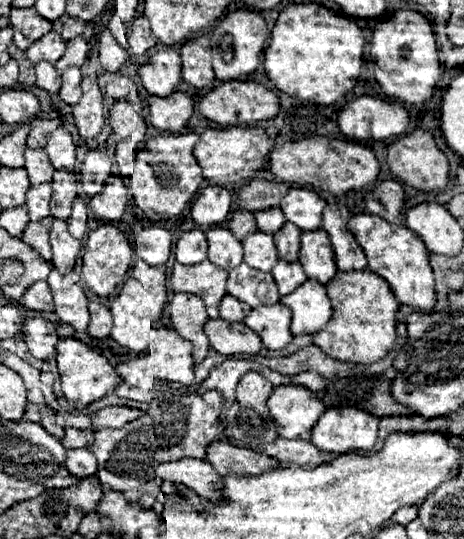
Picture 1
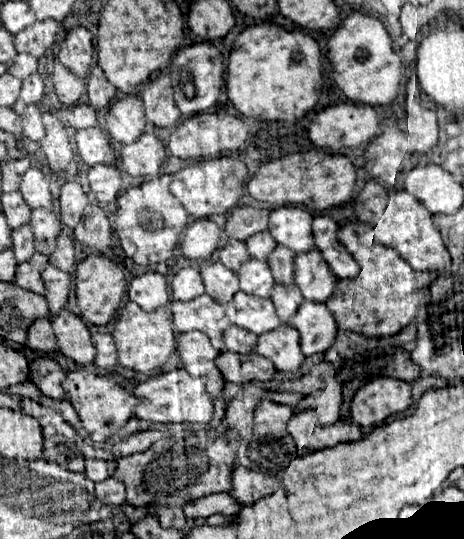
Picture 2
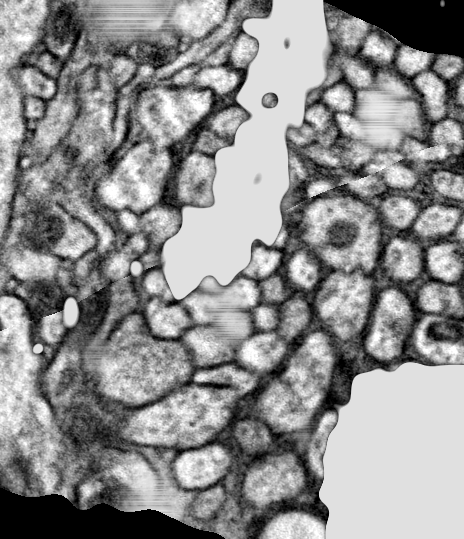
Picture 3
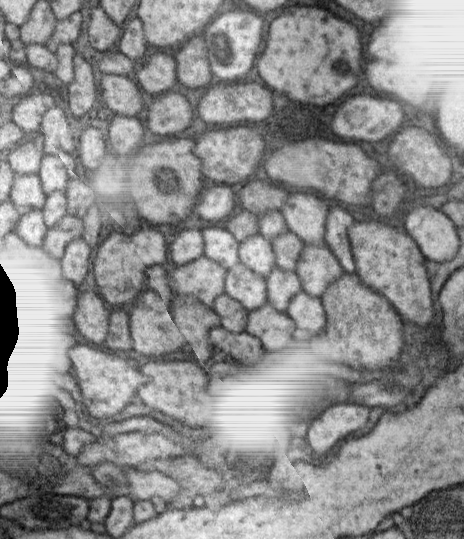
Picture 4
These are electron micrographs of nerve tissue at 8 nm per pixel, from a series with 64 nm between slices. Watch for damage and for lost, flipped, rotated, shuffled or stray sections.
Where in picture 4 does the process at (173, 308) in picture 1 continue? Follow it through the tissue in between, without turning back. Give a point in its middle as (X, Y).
(194, 323)

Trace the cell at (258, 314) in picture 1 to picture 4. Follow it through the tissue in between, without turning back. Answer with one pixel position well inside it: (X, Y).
(276, 331)

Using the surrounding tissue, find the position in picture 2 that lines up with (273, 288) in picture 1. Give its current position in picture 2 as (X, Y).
(274, 311)

